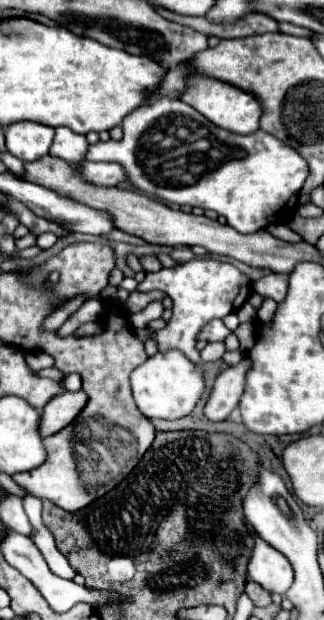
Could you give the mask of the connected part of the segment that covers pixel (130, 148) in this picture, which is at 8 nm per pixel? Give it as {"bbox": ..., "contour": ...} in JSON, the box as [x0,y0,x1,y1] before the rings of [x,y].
{"bbox":[86,98,308,234],"contour":[[[160,98],[140,106],[132,112],[132,116],[124,118],[122,128],[124,138],[120,142],[108,140],[90,144],[86,158],[90,162],[108,160],[122,164],[128,172],[128,180],[144,194],[154,196],[166,204],[190,204],[204,210],[214,210],[242,234],[252,234],[266,228],[268,224],[292,220],[298,192],[308,178],[308,162],[272,134],[264,130],[256,130],[252,134],[228,132],[206,120],[188,104],[174,98]]]}

